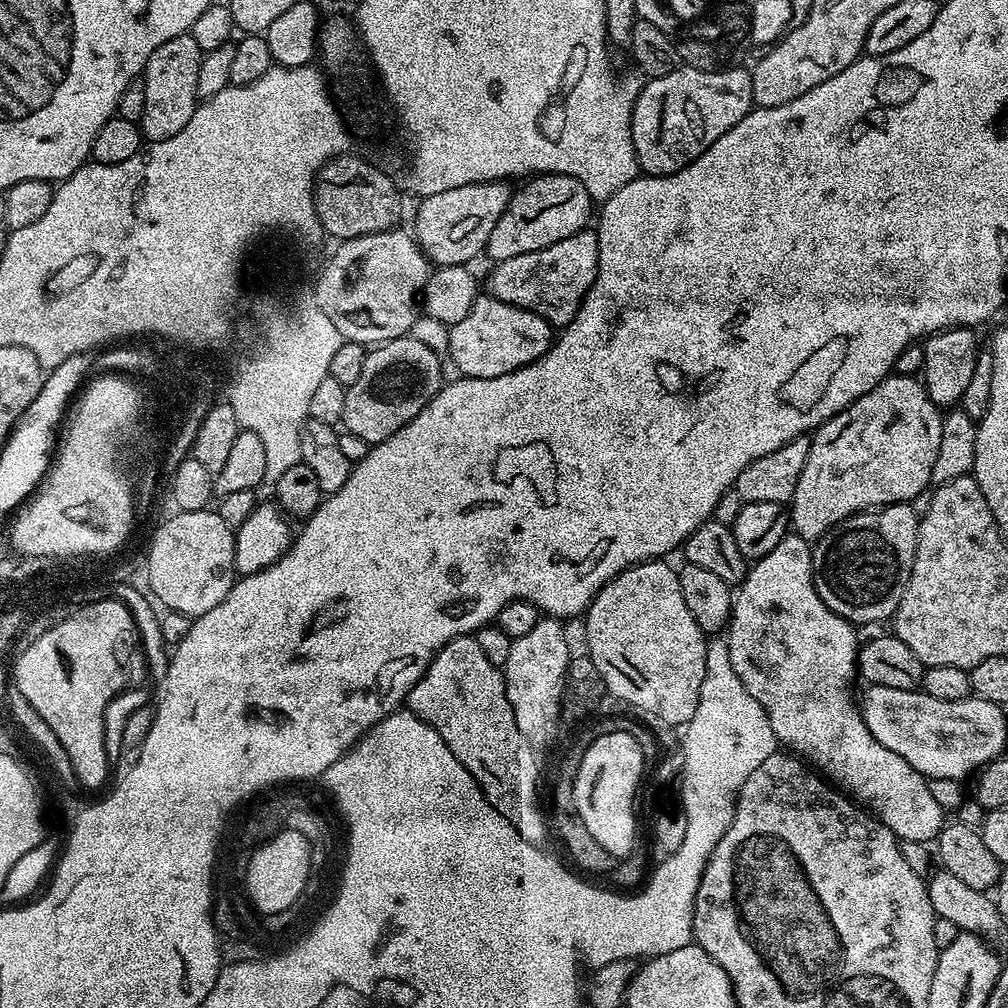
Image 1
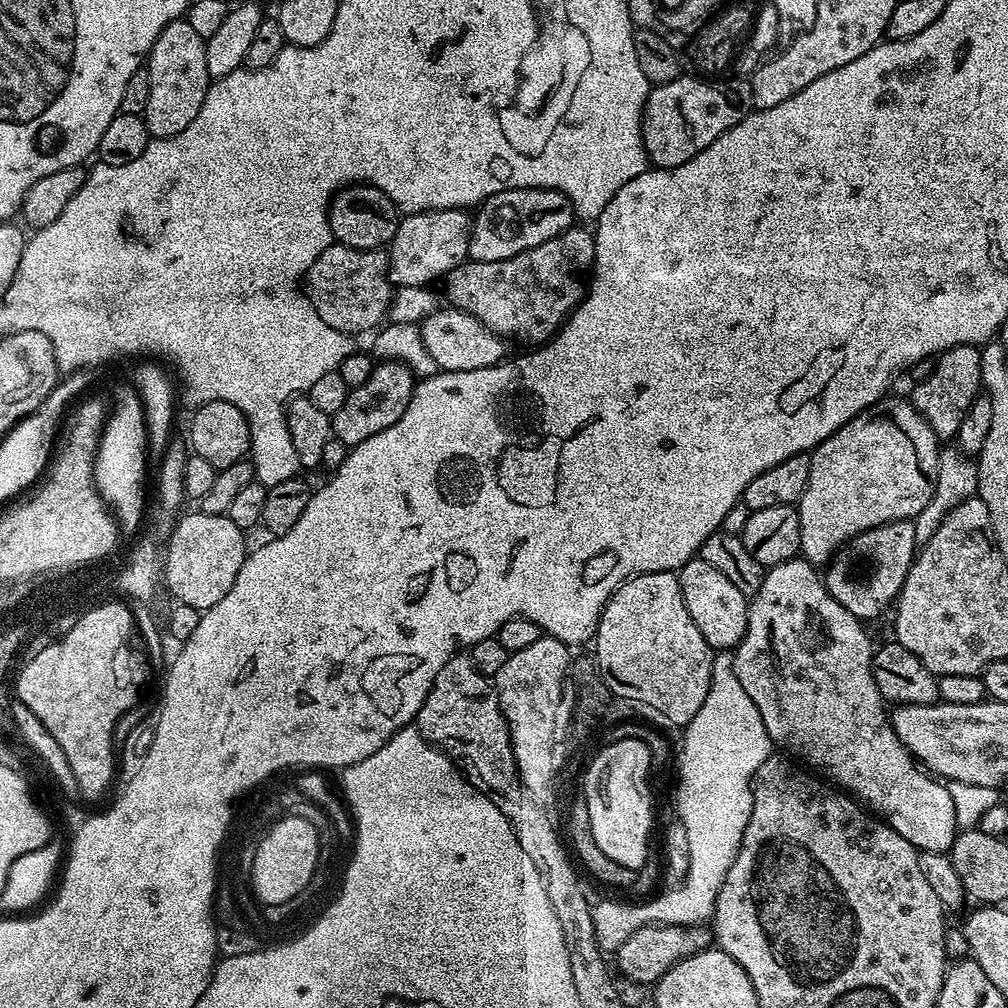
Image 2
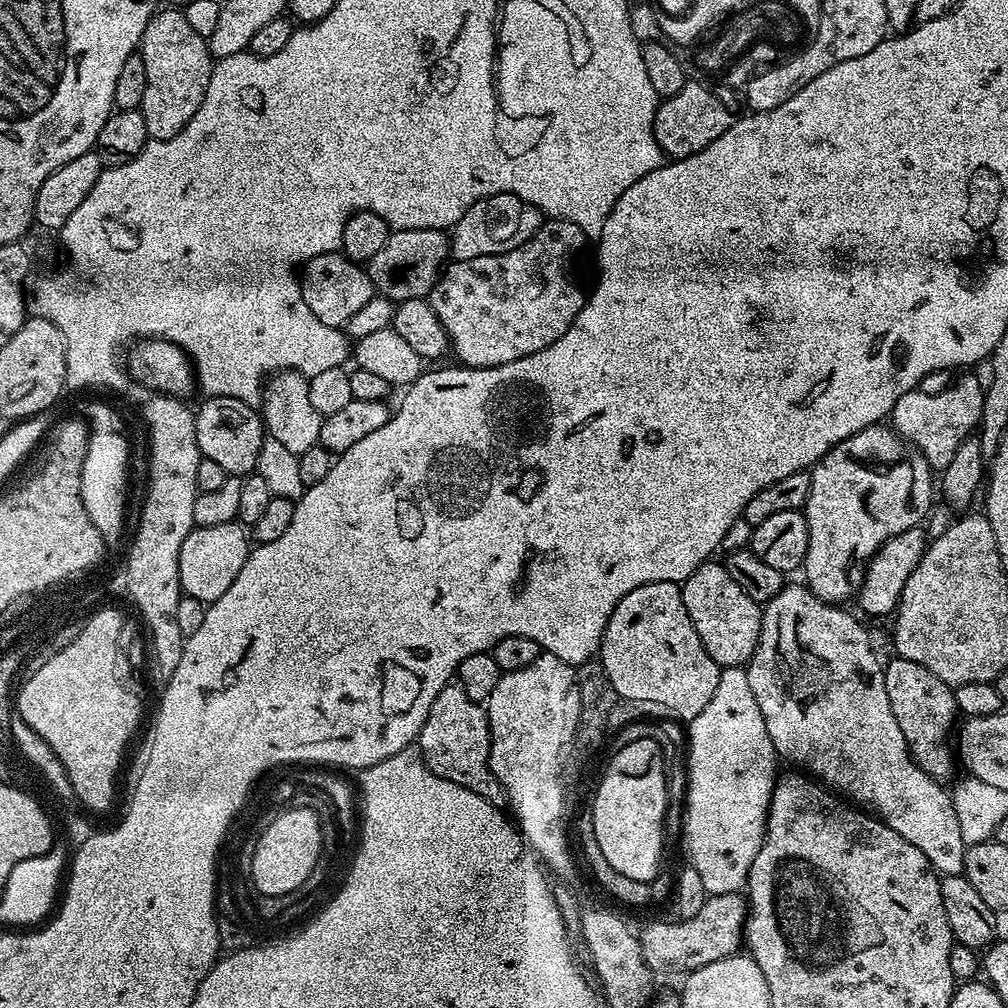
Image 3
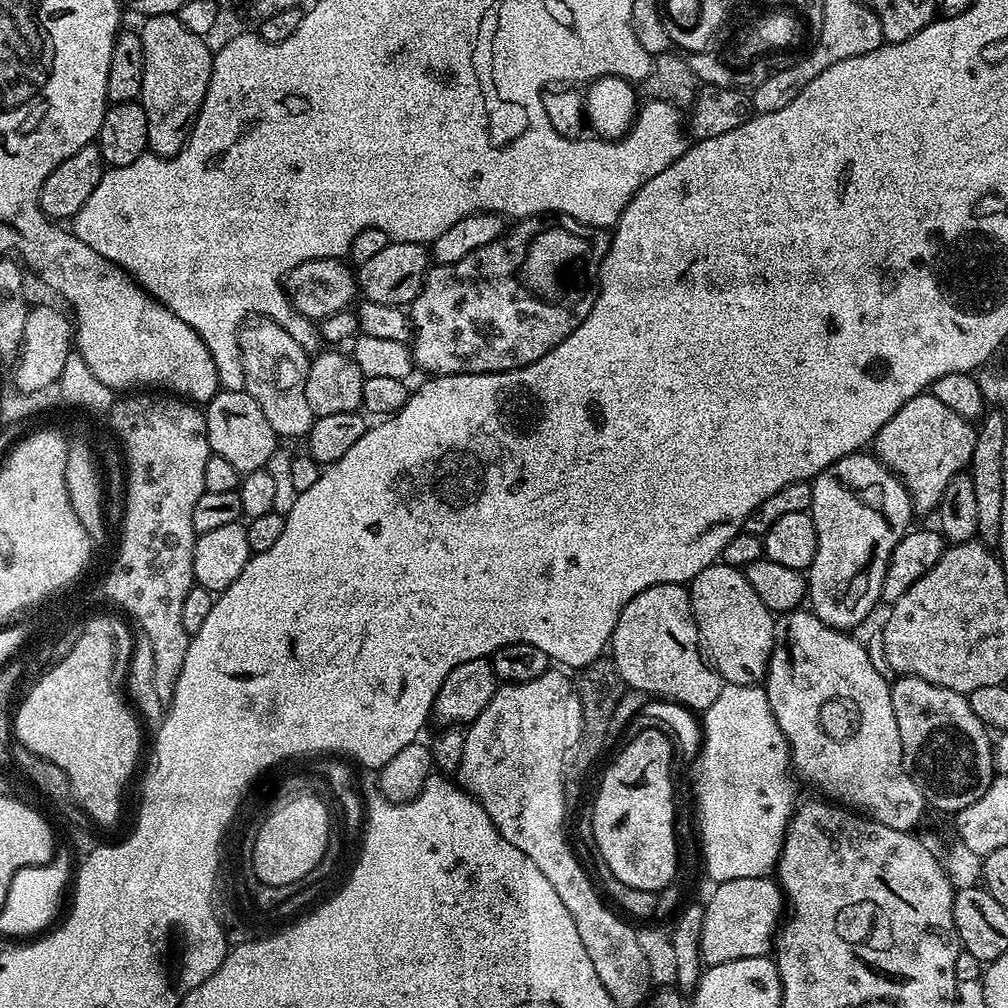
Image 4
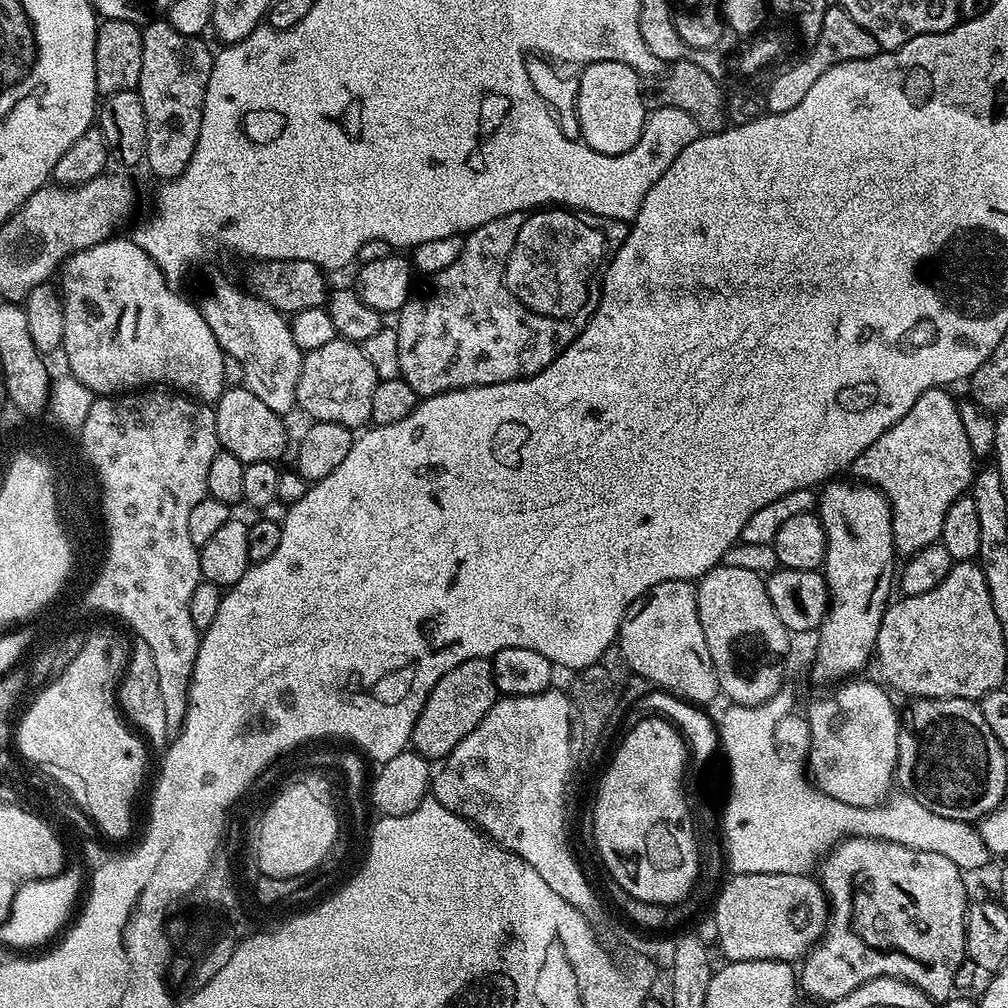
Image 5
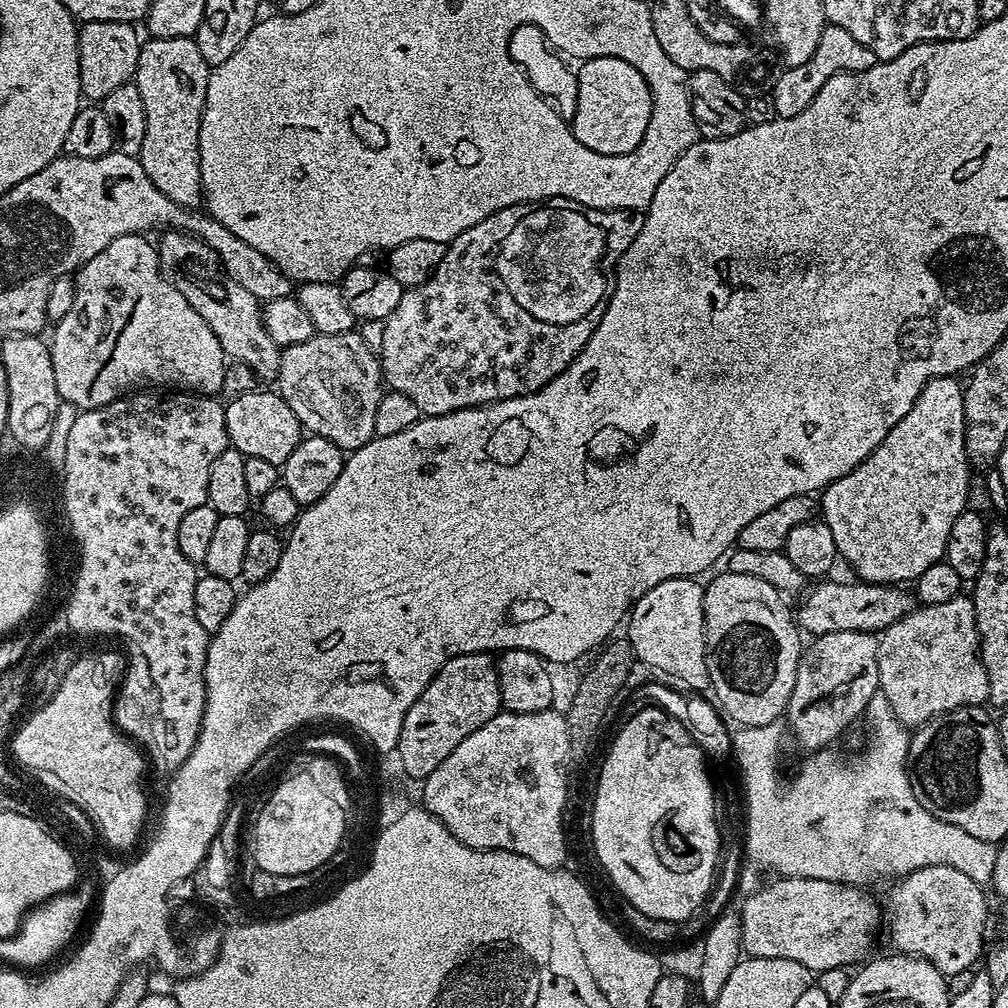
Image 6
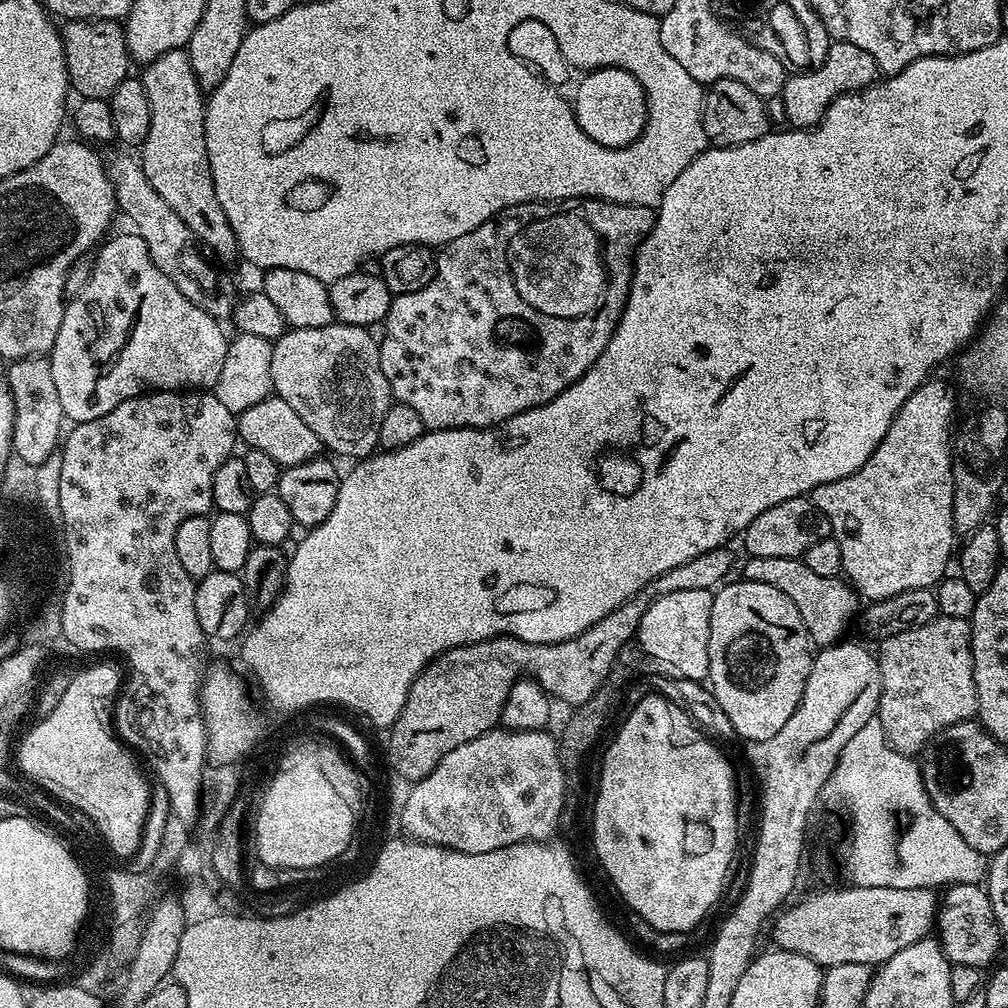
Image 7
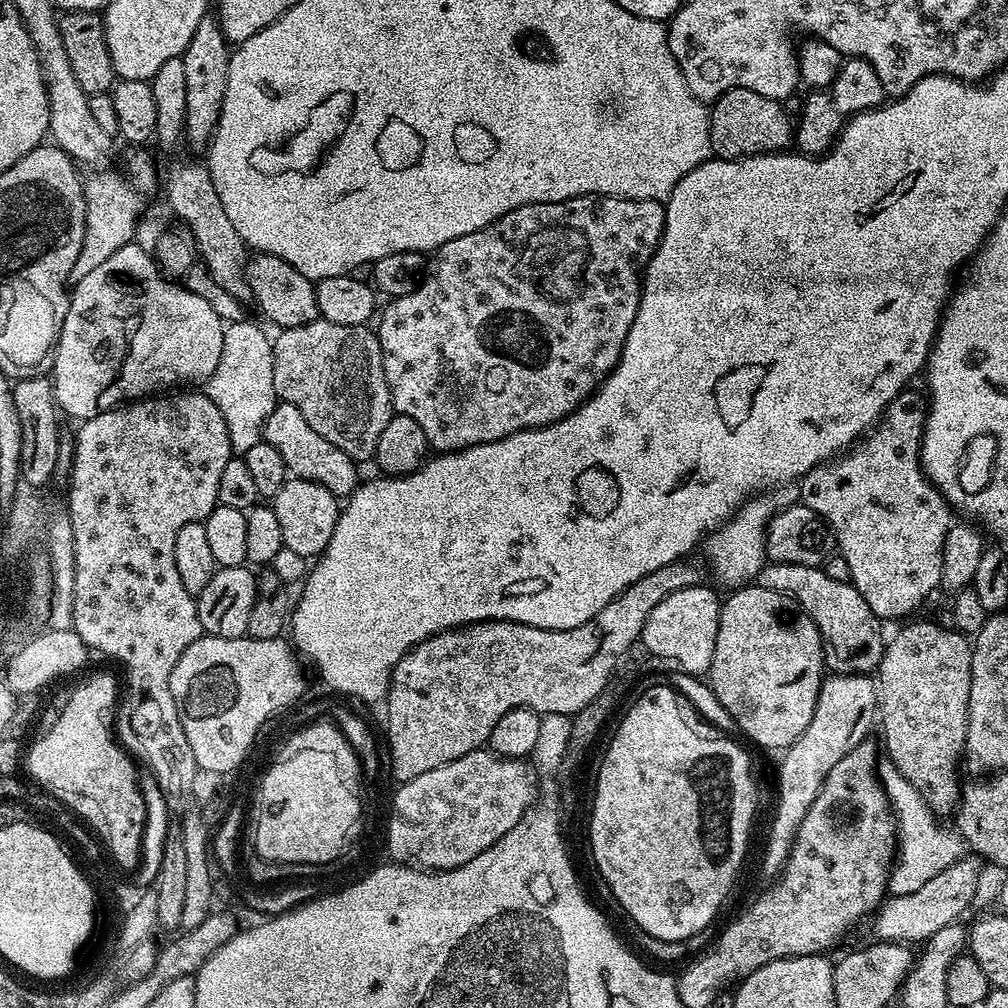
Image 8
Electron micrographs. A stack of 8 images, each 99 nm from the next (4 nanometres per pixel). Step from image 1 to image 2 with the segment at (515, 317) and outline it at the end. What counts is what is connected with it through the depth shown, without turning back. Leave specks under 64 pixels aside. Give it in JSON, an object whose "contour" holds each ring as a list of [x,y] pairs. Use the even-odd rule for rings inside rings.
{"contour":[[[442,306],[434,314],[430,314],[418,325],[421,340],[434,358],[437,369],[446,372],[461,372],[462,370],[482,370],[505,359],[505,337],[491,332],[485,324],[478,322],[468,312],[460,308]]]}

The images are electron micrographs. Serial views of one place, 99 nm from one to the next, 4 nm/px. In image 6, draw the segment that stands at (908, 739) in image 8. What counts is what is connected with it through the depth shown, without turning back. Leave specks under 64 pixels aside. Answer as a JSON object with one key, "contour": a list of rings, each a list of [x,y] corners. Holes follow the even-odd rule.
{"contour":[[[961,594],[950,598],[950,602],[917,607],[916,611],[906,614],[906,618],[894,622],[879,633],[878,639],[880,691],[886,694],[886,702],[890,702],[890,710],[894,710],[894,714],[902,721],[905,728],[915,730],[939,712],[975,708],[988,700],[990,678],[980,657],[980,635],[971,595]]]}

